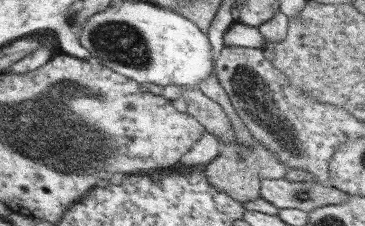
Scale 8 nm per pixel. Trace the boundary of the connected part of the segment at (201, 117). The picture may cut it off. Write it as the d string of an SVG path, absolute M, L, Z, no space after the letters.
M179 87L179 97L185 103L185 113L195 117L197 123L201 127L205 127L207 133L215 135L219 139L219 143L233 143L233 133L229 127L229 121L225 119L223 111L219 109L217 103L213 103L211 99L207 99L205 95L201 95L195 87Z

